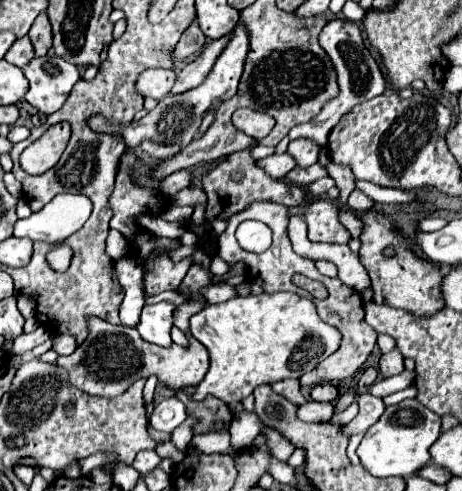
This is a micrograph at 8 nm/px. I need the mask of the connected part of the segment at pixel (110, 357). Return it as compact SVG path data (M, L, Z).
M90 316L88 318L88 336L86 336L86 340L82 344L78 344L78 348L70 356L60 356L56 360L56 364L60 368L68 370L70 384L80 388L82 392L94 394L94 396L102 396L102 398L116 398L116 396L124 394L136 380L150 378L152 374L158 376L158 382L162 382L164 386L168 386L172 390L186 388L186 386L196 386L204 378L204 374L208 372L208 352L192 336L190 336L190 346L188 347L172 344L172 346L165 348L142 340L138 336L136 328L132 328L132 326L114 326L114 324L106 322L106 320Z

